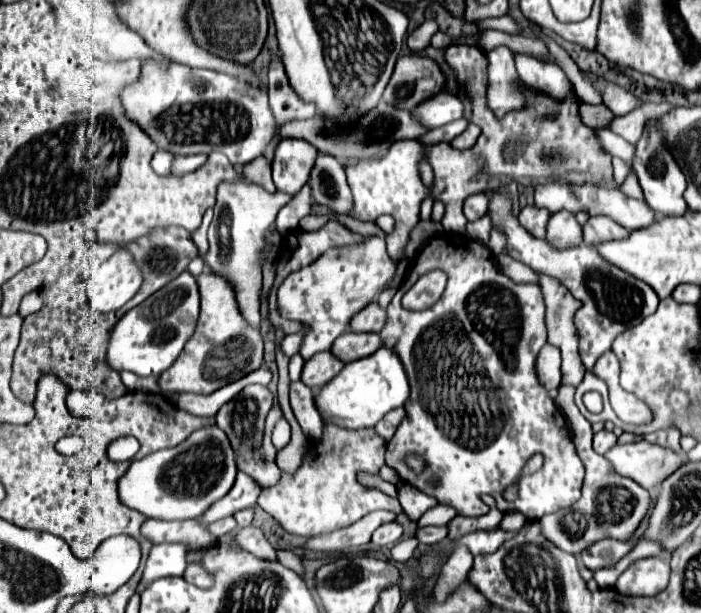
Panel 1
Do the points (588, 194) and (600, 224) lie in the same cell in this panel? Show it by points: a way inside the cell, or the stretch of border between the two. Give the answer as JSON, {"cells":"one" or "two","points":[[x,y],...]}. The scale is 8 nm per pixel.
{"cells":"two","points":[[590,216],[608,215],[611,219],[617,220],[617,223],[620,223],[630,232]]}

